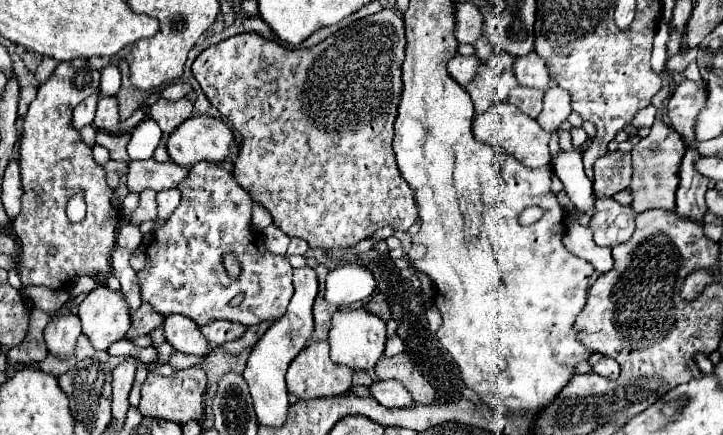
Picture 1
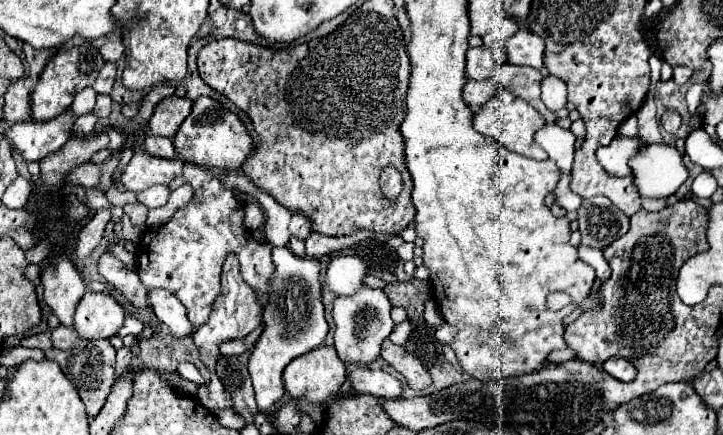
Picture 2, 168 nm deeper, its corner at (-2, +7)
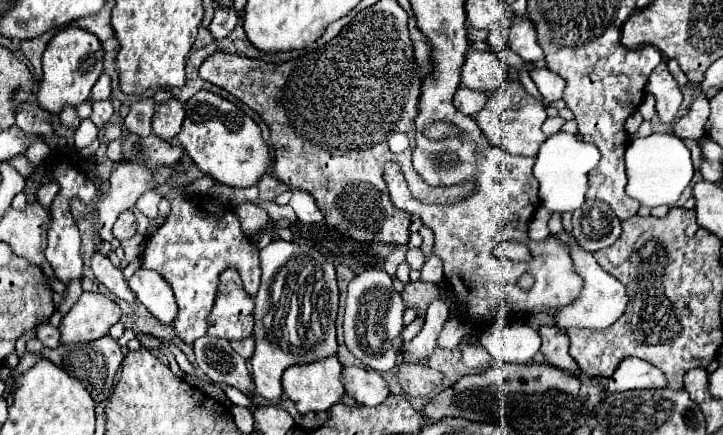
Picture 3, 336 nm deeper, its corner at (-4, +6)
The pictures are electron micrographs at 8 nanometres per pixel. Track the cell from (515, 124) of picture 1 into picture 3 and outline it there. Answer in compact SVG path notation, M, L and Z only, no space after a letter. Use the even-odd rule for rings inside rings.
M519 81L505 83L495 95L491 95L483 111L479 111L479 115L475 117L479 129L493 145L505 149L509 155L523 155L523 157L535 157L539 145L545 141L545 133L541 129L545 119L547 119L545 105L541 105L535 97L531 97Z

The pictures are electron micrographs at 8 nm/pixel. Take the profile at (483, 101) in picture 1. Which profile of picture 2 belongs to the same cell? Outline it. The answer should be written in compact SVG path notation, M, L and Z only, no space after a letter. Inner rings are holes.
M467 80L463 86L463 100L473 112L477 112L495 92L497 84L493 80Z

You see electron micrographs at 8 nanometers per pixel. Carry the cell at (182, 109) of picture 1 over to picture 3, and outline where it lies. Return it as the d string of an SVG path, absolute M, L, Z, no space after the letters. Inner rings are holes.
M169 99L167 103L159 103L153 113L153 133L161 139L171 141L179 135L185 119L185 105L179 99Z

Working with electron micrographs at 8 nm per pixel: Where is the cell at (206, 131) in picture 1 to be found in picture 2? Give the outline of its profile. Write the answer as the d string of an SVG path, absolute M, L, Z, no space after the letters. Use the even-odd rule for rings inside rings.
M199 96L193 102L191 114L177 130L173 144L175 144L175 152L185 162L201 164L203 168L211 168L211 170L241 170L241 166L253 152L253 138L243 126L243 122L237 118L237 114L223 108L223 104L219 104L209 96Z

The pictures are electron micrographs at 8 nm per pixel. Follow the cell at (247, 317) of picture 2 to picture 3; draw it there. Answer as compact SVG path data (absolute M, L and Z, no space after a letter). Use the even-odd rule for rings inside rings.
M225 269L219 275L219 289L213 313L209 317L209 337L247 339L255 325L255 301L243 289L241 277L235 269Z

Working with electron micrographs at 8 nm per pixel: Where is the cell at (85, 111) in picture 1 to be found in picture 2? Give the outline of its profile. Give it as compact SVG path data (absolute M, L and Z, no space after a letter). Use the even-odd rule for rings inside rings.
M67 110L65 114L47 122L15 122L5 128L3 136L7 138L11 148L23 156L25 162L37 162L47 154L59 150L67 142L67 138L71 136L73 122L75 116L71 110Z

